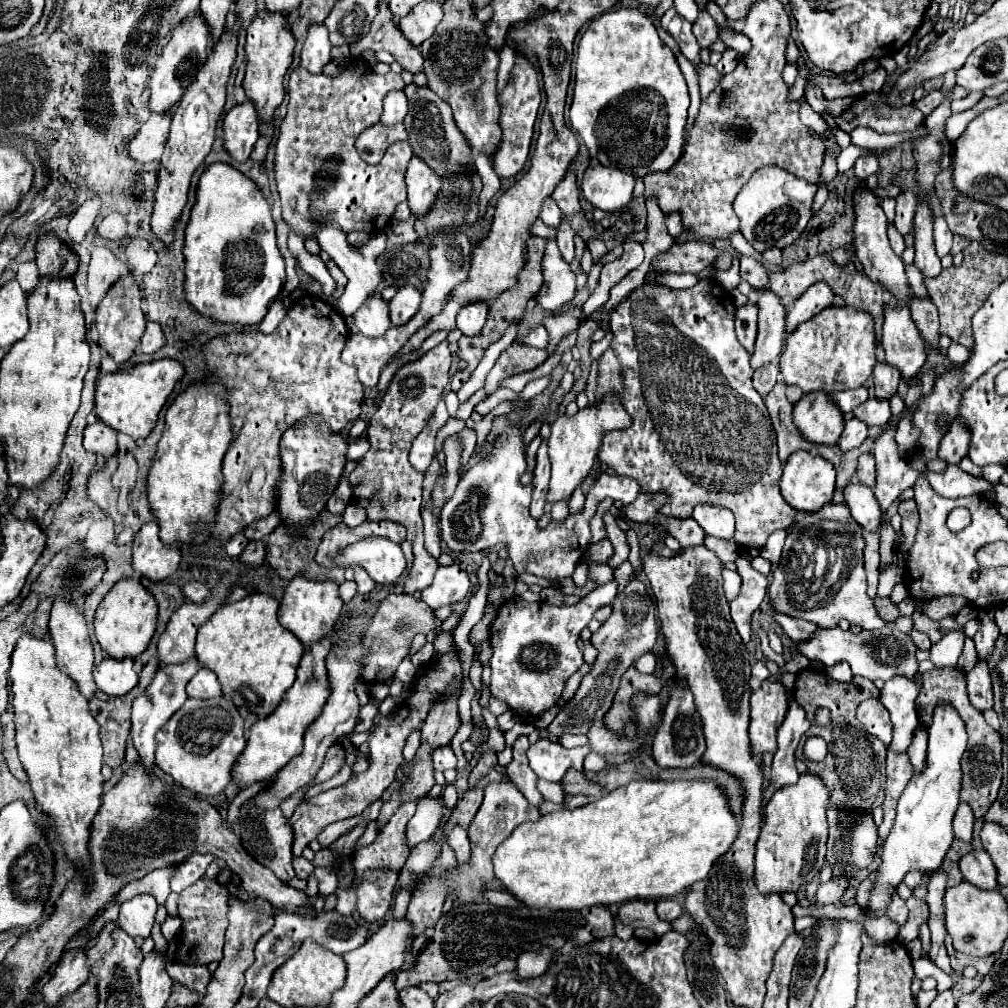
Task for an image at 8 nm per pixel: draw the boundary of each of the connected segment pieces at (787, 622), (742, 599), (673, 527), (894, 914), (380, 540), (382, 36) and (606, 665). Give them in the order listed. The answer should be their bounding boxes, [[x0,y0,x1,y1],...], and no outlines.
[[774,613,818,641],[730,561,768,643],[657,517,704,548],[886,893,908,925],[336,537,406,583],[350,1,422,73],[548,581,658,737]]

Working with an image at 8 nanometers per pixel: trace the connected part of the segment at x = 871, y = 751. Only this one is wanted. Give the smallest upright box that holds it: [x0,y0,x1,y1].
[796,669,886,813]

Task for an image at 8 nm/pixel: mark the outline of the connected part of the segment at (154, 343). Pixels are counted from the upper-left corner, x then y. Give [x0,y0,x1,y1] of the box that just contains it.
[140,321,166,355]

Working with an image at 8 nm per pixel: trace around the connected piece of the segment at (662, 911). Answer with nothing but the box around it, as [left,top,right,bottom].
[656,899,682,921]

